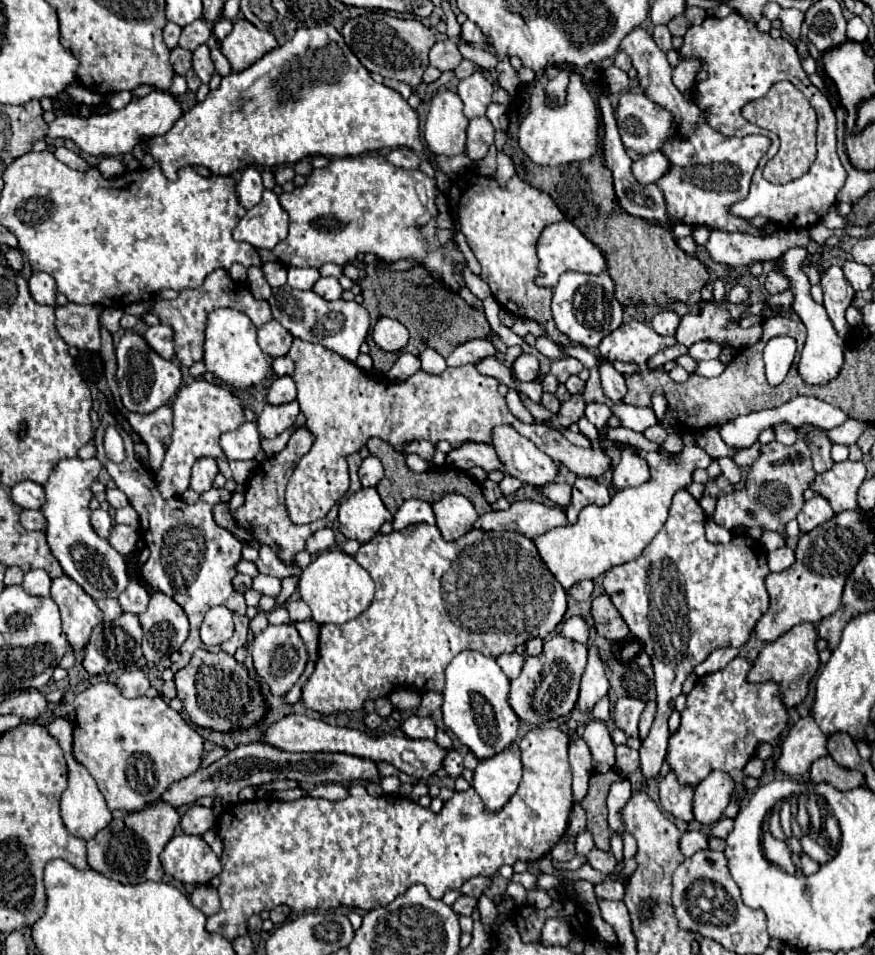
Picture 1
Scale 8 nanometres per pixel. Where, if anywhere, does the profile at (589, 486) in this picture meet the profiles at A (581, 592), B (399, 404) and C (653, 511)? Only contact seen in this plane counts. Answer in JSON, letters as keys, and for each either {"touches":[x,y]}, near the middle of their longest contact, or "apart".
{"A":"apart","B":{"touches":[588,476]},"C":{"touches":[590,504]}}

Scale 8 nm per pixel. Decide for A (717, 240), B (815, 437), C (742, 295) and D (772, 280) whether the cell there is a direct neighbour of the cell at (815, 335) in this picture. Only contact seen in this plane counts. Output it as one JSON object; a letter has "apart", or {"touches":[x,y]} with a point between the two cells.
{"A":{"touches":[790,248]},"B":"apart","C":"apart","D":{"touches":[784,276]}}

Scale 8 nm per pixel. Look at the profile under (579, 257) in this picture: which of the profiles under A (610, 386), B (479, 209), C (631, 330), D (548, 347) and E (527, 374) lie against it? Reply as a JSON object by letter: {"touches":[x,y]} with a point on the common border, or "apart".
{"A":"apart","B":{"touches":[537,255]},"C":"apart","D":"apart","E":"apart"}

